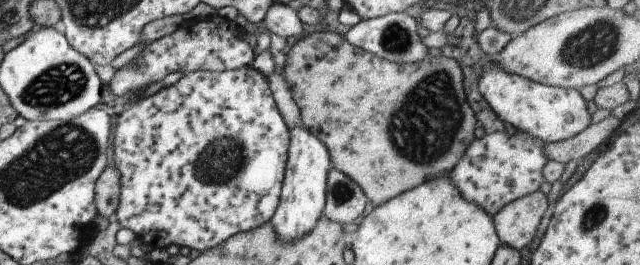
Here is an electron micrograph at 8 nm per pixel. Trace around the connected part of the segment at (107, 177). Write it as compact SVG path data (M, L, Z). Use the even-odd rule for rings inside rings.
M108 163L94 183L94 207L96 215L106 219L115 213L120 189L120 175L112 163Z

